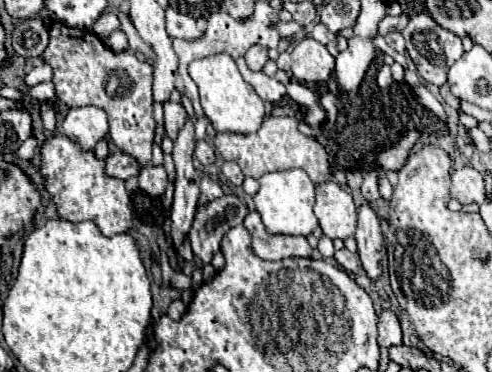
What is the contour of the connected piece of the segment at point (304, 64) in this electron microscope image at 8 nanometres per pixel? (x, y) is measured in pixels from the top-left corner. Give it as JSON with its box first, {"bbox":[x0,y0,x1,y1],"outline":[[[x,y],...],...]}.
{"bbox":[291,36,335,82],"outline":[[[311,36],[303,38],[291,52],[293,58],[293,76],[303,82],[325,82],[333,68],[335,68],[335,58],[327,52],[323,44],[313,40]]]}

